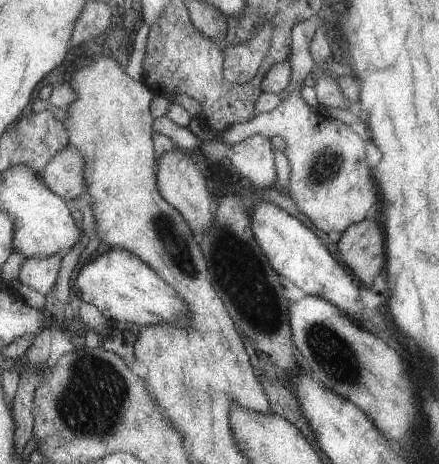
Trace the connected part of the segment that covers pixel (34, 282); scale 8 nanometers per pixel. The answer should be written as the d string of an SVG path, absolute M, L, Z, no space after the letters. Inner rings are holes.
M63 255L49 257L49 259L27 259L21 265L19 279L25 285L29 285L35 291L49 297L49 293L53 293L57 289L57 277L59 277L61 261L63 261Z

